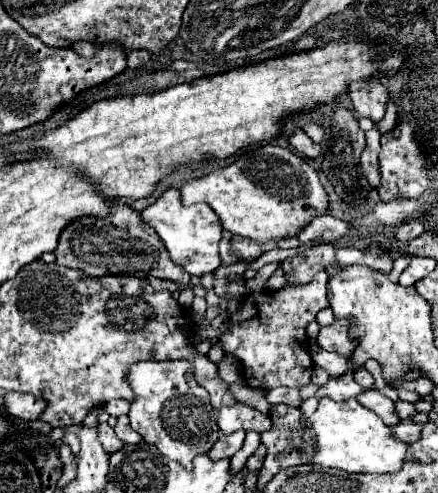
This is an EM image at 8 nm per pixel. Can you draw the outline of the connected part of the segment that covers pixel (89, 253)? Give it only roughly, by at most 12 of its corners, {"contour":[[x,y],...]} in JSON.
{"contour":[[119,201],[73,219],[55,249],[89,277],[187,285],[165,243]]}

